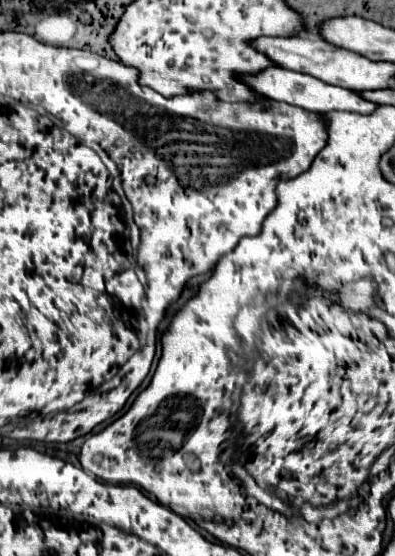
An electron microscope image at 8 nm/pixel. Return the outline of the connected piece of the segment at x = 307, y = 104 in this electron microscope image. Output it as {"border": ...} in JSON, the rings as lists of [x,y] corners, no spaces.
{"border":[[[269,67],[253,77],[241,77],[241,81],[245,81],[251,89],[255,89],[257,93],[273,99],[273,101],[283,101],[295,107],[303,107],[307,111],[315,111],[315,113],[331,113],[331,111],[353,111],[353,113],[373,113],[377,109],[377,103],[365,101],[359,93],[355,91],[347,91],[329,83],[321,83],[315,77],[309,75],[301,75],[297,71],[289,71],[289,69],[281,69],[281,67]]]}

